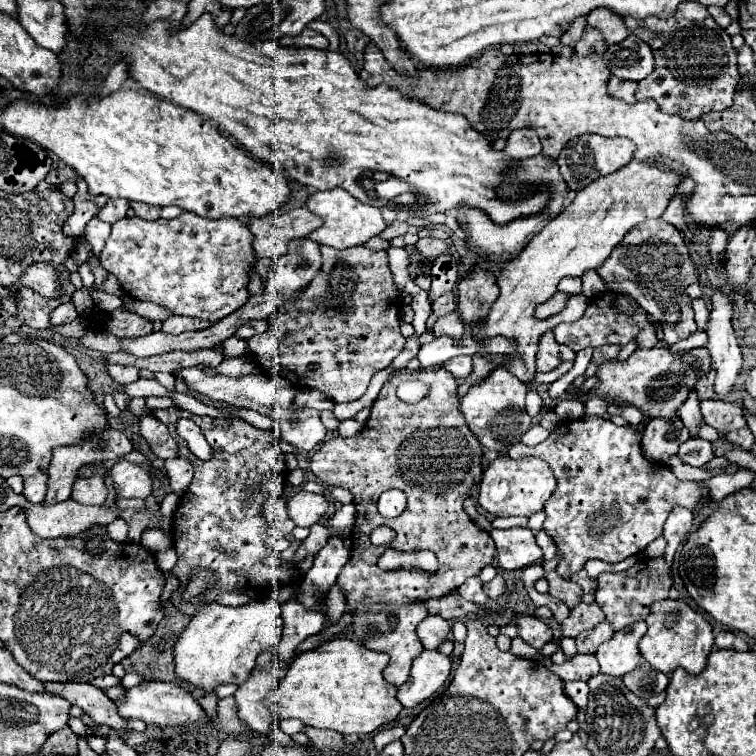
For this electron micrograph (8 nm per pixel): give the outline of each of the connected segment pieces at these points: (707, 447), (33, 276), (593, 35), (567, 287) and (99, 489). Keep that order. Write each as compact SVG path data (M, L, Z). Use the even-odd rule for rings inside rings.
M688 439L680 445L678 449L678 457L692 465L692 467L704 467L706 463L710 463L716 455L714 455L714 447L710 441L704 439Z
M50 263L30 265L22 277L22 285L32 287L34 291L38 291L40 295L44 295L48 299L58 299L62 295L60 273Z
M586 27L584 29L584 35L582 35L582 39L574 45L574 53L576 55L602 55L604 51L606 51L606 43L602 41L602 35L598 33L598 31L592 31L590 27Z
M566 277L558 283L558 291L566 293L566 295L580 295L582 293L582 281L580 279L572 279L572 277Z
M98 467L96 475L90 479L76 479L74 483L74 499L84 505L104 505L108 499L108 489L104 485L102 475L106 473L104 467Z

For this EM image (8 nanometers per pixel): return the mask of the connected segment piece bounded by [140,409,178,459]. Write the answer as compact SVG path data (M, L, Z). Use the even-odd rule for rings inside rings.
M150 409L140 417L140 435L148 441L152 453L156 457L160 457L160 459L178 457L178 443L170 437L168 427L164 423L160 423Z

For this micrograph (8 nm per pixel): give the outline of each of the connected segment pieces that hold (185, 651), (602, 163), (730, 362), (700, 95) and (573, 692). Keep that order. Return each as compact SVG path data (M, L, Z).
M276 599L248 603L242 607L224 607L218 603L204 605L174 643L176 677L206 693L212 693L224 683L242 685L250 677L256 657L262 651L276 647L280 643L280 635L282 613Z
M582 135L582 137L576 137L572 139L572 143L568 143L560 157L556 159L558 161L558 167L560 167L560 175L564 177L566 185L572 189L572 191L580 191L584 189L588 183L592 183L594 179L602 177L602 175L610 175L614 173L616 169L628 165L632 161L632 153L634 153L634 143L626 137L602 137L602 135Z
M714 291L712 295L712 311L708 333L708 351L712 355L712 367L716 369L714 391L720 399L726 399L734 393L736 379L742 371L742 351L736 343L732 325L732 303L722 291Z
M688 1L688 3L680 3L680 11L676 11L676 15L672 15L672 19L624 19L626 27L640 37L644 43L650 45L652 53L654 53L654 71L652 75L648 75L646 79L642 79L638 83L636 89L636 101L646 101L646 99L654 99L660 109L664 109L666 113L676 113L684 119L702 119L702 115L712 113L712 111L726 111L732 107L732 99L734 99L734 89L736 83L740 79L738 73L738 51L732 47L732 39L730 35L708 15L708 9L704 5L700 5L698 1Z
M566 681L564 683L564 693L580 707L586 709L588 703L588 685L584 681Z

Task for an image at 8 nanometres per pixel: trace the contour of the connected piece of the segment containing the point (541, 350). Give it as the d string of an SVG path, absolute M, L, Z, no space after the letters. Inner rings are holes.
M546 331L544 335L540 335L540 343L538 343L538 371L540 373L548 373L554 367L560 365L560 357L558 357L558 343L552 335L552 331Z

